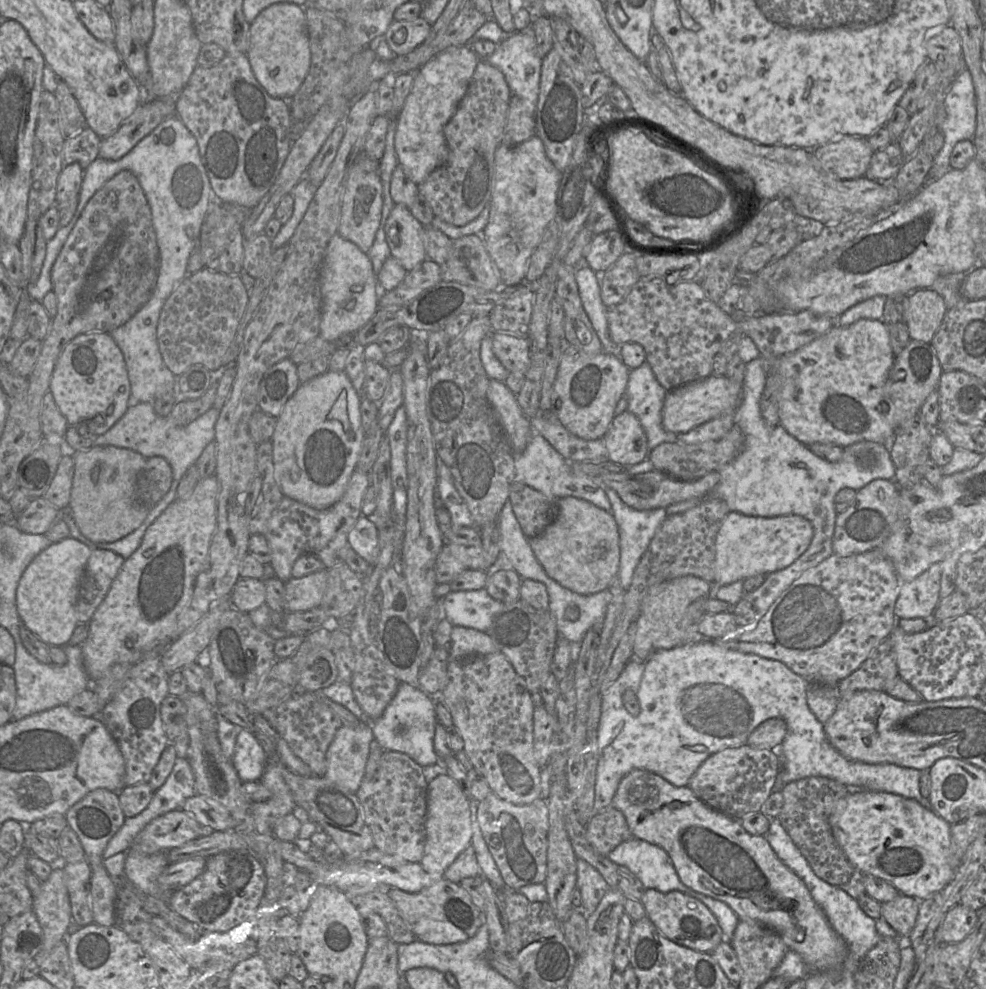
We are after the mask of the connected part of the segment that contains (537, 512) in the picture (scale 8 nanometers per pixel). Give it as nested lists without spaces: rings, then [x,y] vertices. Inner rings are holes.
[[[514,481],[510,486],[508,501],[514,515],[528,538],[540,535],[558,515],[558,499]]]

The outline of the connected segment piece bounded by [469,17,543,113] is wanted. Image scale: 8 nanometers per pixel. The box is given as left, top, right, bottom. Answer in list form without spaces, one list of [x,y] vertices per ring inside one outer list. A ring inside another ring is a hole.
[[[488,18],[487,21],[475,32],[469,43],[478,40],[490,40],[497,44],[495,51],[486,58],[481,58],[497,67],[504,75],[512,95],[522,98],[529,103],[531,113],[535,113],[539,88],[542,60],[537,52],[535,33],[531,26],[523,30],[506,34],[497,22]]]

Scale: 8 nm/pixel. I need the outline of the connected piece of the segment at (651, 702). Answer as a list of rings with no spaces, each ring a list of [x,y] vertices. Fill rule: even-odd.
[[[703,638],[695,643],[687,643],[675,647],[673,649],[663,649],[654,652],[645,662],[637,659],[631,659],[625,666],[624,670],[620,674],[619,678],[606,690],[601,693],[601,716],[598,726],[598,763],[596,768],[596,779],[594,787],[594,810],[602,811],[611,805],[612,799],[616,793],[620,780],[633,769],[644,769],[650,771],[675,787],[685,787],[688,785],[688,781],[694,772],[697,770],[699,765],[712,753],[720,751],[728,747],[737,747],[746,744],[749,734],[763,721],[770,718],[782,718],[787,724],[787,733],[777,748],[777,754],[780,758],[780,771],[775,781],[776,790],[781,790],[781,788],[795,780],[810,776],[826,777],[835,780],[839,783],[844,784],[850,789],[867,789],[872,791],[883,791],[893,794],[898,794],[906,798],[911,798],[919,802],[922,806],[930,808],[930,803],[928,798],[925,798],[920,793],[919,779],[921,771],[908,768],[903,766],[898,766],[890,763],[881,764],[869,764],[860,761],[855,761],[846,758],[840,752],[838,752],[829,742],[823,727],[823,723],[817,720],[815,715],[809,709],[806,700],[806,690],[808,687],[808,680],[802,677],[791,669],[789,669],[784,663],[761,657],[756,654],[742,653],[735,650],[730,650],[721,647],[713,641],[713,639]],[[626,690],[632,690],[638,699],[641,711],[638,716],[634,717],[628,713],[625,709],[622,696]]]

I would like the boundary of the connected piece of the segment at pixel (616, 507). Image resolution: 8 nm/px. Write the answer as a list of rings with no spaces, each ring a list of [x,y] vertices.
[[[609,487],[603,488],[611,504],[611,514],[613,515],[618,526],[620,562],[617,579],[621,587],[627,591],[632,584],[633,574],[637,565],[647,550],[657,529],[667,516],[666,509],[655,508],[650,510],[636,510],[625,504],[613,489]]]

